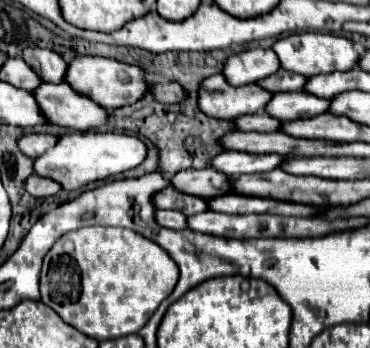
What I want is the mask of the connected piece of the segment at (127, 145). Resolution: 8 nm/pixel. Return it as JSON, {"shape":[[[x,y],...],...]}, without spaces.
{"shape":[[[71,132],[59,138],[57,146],[33,160],[33,168],[39,176],[57,180],[65,190],[75,190],[95,180],[121,174],[139,166],[147,158],[147,146],[131,134],[123,132]]]}

